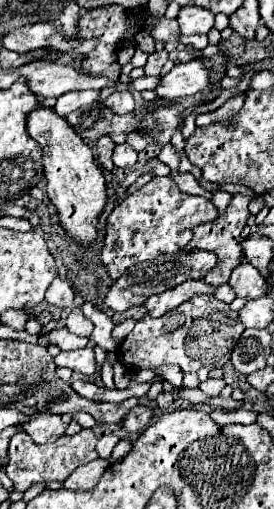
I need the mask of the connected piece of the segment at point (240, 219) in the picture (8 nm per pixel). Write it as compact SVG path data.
M236 194L228 206L228 210L218 218L218 222L206 224L194 228L194 238L188 242L186 248L198 248L198 250L212 250L220 254L220 270L210 272L208 284L220 286L230 278L230 272L240 264L240 232L250 216L248 212L250 198Z

